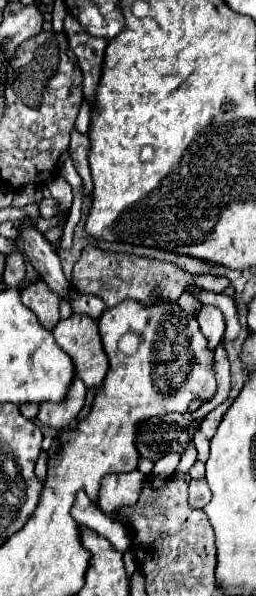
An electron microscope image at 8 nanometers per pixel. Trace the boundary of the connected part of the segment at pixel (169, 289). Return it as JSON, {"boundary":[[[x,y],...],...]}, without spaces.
{"boundary":[[[93,245],[83,249],[79,261],[75,263],[71,283],[79,293],[91,293],[91,295],[101,297],[107,307],[115,307],[123,299],[137,299],[137,301],[145,303],[157,285],[161,287],[161,293],[167,299],[179,299],[179,295],[185,291],[187,285],[199,285],[213,293],[223,293],[231,285],[231,281],[227,277],[219,277],[219,275],[211,275],[211,273],[191,275],[169,261],[137,257],[137,255],[129,255],[129,253],[103,251]]]}

